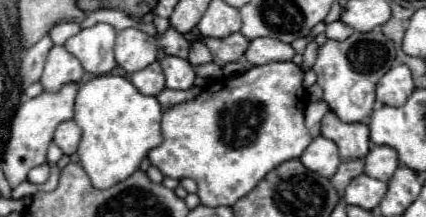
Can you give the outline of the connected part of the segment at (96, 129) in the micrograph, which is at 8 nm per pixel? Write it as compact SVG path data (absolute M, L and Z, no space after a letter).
M99 75L81 85L75 97L73 121L83 129L77 153L93 187L109 189L139 169L143 157L163 139L161 115L163 109L157 97L141 95L133 83L121 75Z

